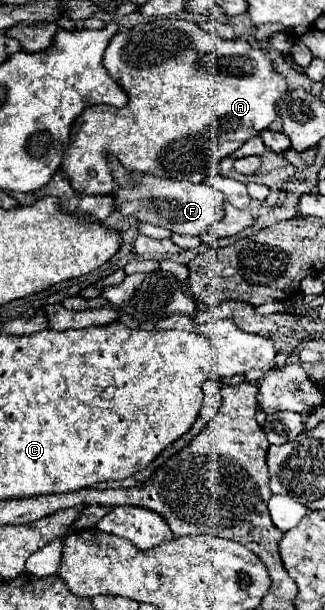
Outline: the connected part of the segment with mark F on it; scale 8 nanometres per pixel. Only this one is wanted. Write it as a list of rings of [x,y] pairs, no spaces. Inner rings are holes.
[[[109,155],[107,159],[109,159],[111,175],[119,183],[119,189],[113,193],[113,199],[115,199],[115,211],[119,211],[121,215],[133,217],[139,223],[153,223],[183,235],[199,235],[207,231],[209,225],[213,225],[223,217],[225,197],[209,183],[195,185],[191,181],[129,173],[113,155]]]

